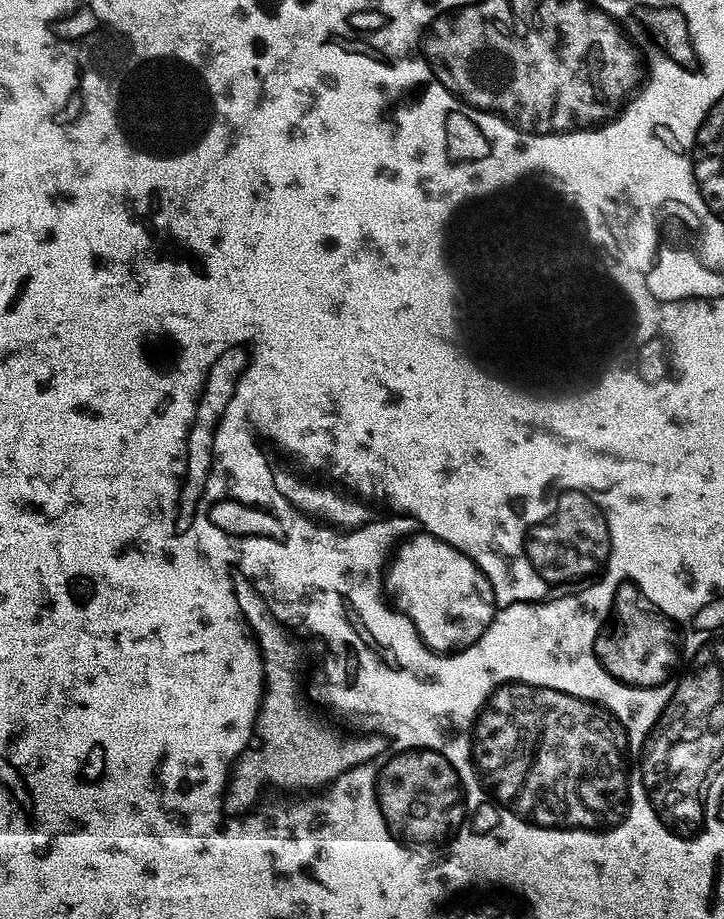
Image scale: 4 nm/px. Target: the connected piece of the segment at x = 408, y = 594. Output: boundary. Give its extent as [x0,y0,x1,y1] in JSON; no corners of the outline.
[376,520,480,660]

